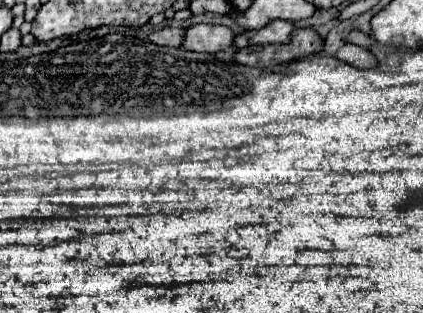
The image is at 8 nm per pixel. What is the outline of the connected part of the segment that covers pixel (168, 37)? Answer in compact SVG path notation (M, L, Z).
M165 27L159 31L153 31L149 35L151 43L156 45L169 45L169 47L183 47L183 39L185 39L185 29L173 29L173 27Z

